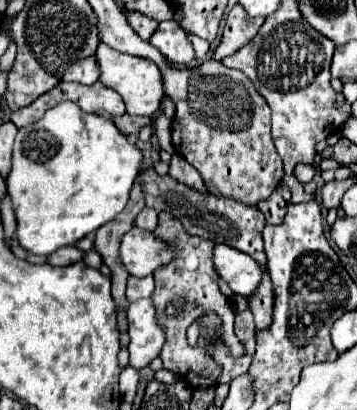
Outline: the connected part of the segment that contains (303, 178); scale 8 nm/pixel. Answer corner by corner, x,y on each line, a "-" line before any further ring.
301,163
301,165
297,165
297,167
295,167
293,175
295,175
302,184
305,184
313,180
315,172
315,167
313,167
313,165
305,165
305,163

